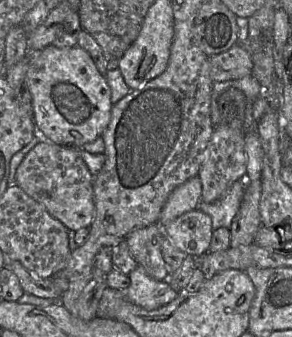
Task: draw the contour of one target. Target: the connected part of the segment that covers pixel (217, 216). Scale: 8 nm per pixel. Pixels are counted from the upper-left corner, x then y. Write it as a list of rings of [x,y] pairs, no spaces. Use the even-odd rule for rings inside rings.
[[[244,180],[237,181],[219,200],[213,203],[200,202],[199,209],[211,217],[213,230],[220,227],[230,229],[232,221],[240,209],[245,188]]]

